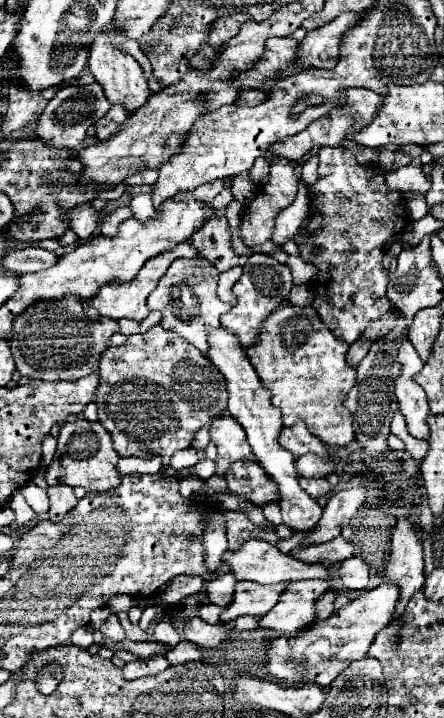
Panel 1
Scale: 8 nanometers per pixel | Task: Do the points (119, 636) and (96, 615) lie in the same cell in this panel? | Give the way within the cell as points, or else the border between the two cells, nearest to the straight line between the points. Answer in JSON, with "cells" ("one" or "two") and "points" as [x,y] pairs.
{"cells":"two","points":[[99,629],[107,621],[107,618],[109,618],[109,616],[111,616],[112,614]]}

